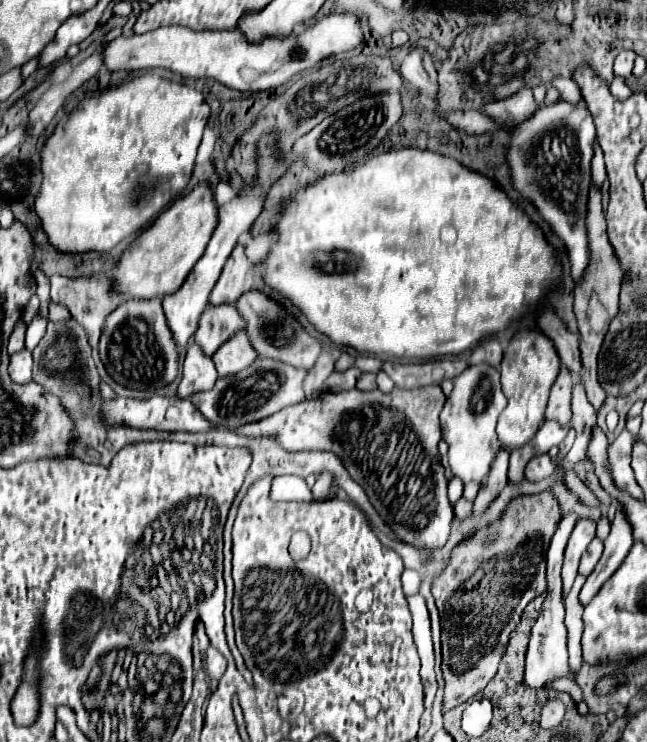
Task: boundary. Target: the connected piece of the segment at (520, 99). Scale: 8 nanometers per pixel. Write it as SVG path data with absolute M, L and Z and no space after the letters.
M520 88L516 94L504 98L504 100L496 100L484 106L484 112L492 118L492 120L500 120L506 122L508 126L516 126L520 122L524 122L528 116L532 116L538 110L538 106L534 104L532 98L532 90L530 88Z

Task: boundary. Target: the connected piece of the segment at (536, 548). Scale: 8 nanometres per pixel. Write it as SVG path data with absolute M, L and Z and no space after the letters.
M544 490L540 494L522 494L510 500L496 522L476 530L470 538L452 548L448 566L432 582L432 594L436 598L442 628L442 676L446 682L442 712L448 712L480 694L496 676L498 662L506 650L510 632L520 622L522 610L546 590L546 550L560 518L562 512L554 492Z

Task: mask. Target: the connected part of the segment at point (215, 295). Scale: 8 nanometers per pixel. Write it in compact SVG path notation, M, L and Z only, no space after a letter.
M238 244L212 288L210 304L234 304L244 294L244 278L250 266L252 264L244 254L244 244Z

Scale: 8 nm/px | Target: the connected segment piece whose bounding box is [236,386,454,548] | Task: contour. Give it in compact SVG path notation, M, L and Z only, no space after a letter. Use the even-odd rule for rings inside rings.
M422 386L414 390L392 388L392 392L382 394L380 390L362 392L322 392L318 398L306 400L296 406L282 408L280 412L264 418L262 422L254 422L236 430L236 434L244 434L250 438L256 436L278 436L282 448L296 450L330 450L342 456L342 462L350 476L364 488L372 506L382 516L382 520L396 532L400 540L412 544L416 548L440 548L446 544L454 510L446 494L448 480L444 476L444 468L440 464L438 442L440 442L440 422L438 416L446 396L440 386Z

